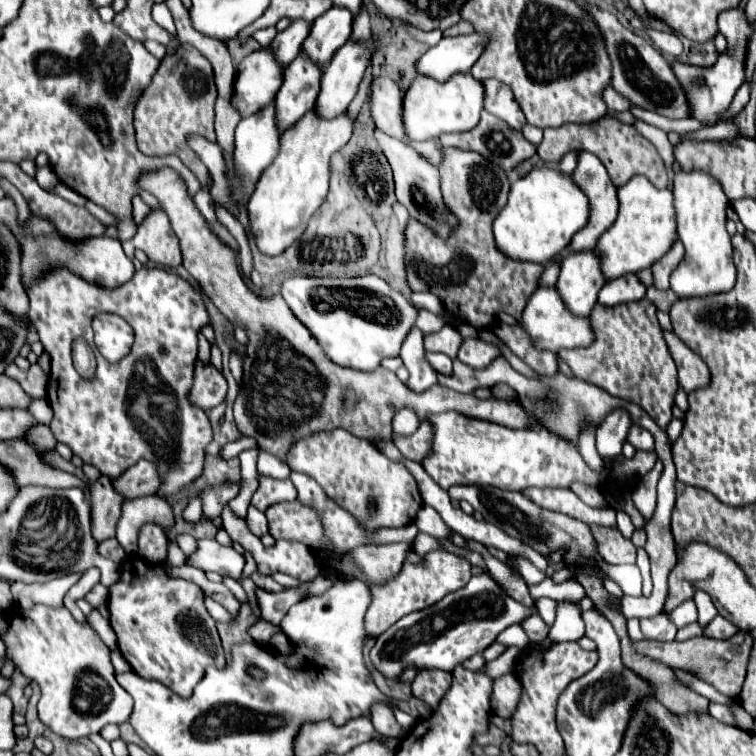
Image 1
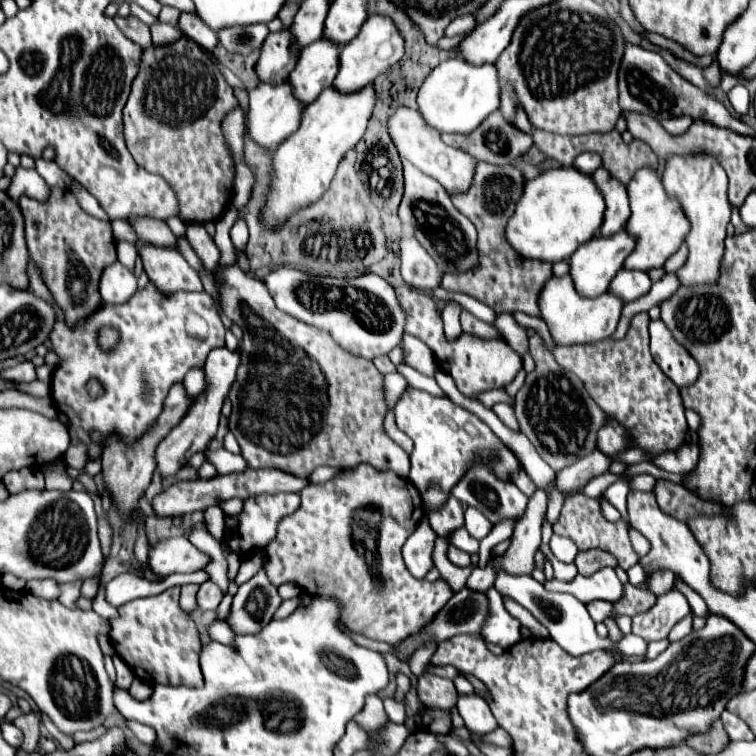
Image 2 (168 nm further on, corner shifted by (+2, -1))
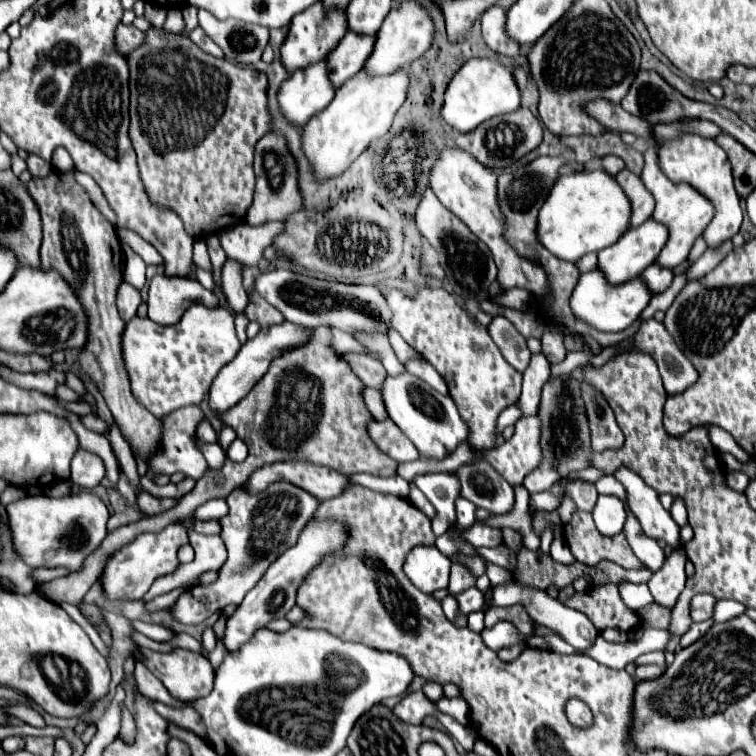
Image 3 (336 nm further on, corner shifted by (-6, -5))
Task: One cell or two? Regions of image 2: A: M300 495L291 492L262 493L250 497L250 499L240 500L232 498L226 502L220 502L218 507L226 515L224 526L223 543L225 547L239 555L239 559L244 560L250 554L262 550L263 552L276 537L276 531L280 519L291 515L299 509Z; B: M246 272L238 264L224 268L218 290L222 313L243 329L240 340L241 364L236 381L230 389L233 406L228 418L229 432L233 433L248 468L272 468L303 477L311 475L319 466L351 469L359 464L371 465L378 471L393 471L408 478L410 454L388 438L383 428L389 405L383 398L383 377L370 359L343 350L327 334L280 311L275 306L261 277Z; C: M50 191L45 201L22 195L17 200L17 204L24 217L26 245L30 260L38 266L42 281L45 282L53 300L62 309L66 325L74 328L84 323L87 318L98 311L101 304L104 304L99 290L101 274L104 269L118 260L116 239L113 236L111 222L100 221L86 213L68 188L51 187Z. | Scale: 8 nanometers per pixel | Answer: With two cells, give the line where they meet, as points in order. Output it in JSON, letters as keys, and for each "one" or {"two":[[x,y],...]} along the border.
{"A":{"two":[[242,500],[239,512],[227,517]]},"B":"one","C":"one"}

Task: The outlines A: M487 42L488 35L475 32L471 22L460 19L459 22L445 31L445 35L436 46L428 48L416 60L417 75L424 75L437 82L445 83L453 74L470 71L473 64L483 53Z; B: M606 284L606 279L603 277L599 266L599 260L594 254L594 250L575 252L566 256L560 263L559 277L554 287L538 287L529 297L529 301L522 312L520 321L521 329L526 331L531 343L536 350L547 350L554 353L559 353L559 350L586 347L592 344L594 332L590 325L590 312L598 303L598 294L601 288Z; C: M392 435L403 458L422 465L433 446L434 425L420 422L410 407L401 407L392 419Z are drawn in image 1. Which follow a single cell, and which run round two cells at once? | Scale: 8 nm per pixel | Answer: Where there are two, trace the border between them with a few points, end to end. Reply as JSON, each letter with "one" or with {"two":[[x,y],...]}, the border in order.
{"A":{"two":[[474,31],[467,34],[445,34]]},"B":{"two":[[555,286],[562,303],[574,315],[587,317]]},"C":{"two":[[421,422],[412,433],[406,436],[394,436]]}}

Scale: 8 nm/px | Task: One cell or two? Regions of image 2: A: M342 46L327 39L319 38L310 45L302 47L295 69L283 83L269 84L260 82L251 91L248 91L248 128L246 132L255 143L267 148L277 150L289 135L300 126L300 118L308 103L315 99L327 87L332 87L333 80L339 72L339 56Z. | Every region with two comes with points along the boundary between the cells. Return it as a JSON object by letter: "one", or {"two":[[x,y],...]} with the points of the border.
{"A":{"two":[[287,81],[290,83],[293,93],[305,104]]}}

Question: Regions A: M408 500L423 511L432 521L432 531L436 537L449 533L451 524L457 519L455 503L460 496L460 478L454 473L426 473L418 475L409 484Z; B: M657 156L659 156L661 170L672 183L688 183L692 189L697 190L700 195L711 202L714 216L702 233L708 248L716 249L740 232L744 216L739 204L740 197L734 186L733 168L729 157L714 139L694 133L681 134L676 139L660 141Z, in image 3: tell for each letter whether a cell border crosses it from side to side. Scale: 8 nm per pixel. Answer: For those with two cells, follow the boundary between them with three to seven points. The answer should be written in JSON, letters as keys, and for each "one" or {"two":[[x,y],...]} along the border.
{"A":{"two":[[411,482],[424,494],[434,508],[435,514],[432,520]]},"B":"one"}

